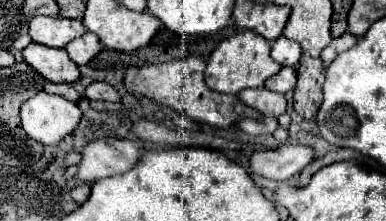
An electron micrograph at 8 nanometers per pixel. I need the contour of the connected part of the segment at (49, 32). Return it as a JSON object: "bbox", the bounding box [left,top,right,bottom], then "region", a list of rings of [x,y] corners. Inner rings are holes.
{"bbox":[30,16,86,48],"region":[[[34,16],[30,20],[30,36],[36,44],[64,48],[70,40],[82,36],[86,32],[82,20],[68,18],[50,18],[50,16]]]}

